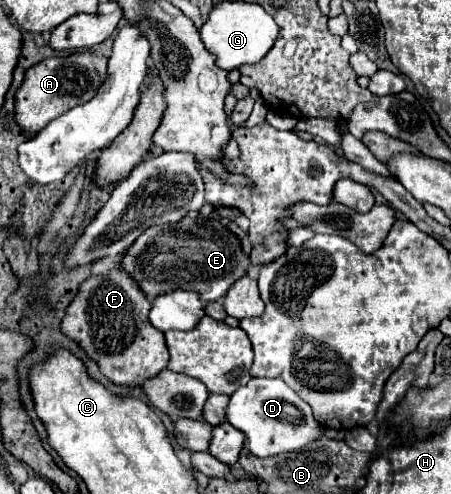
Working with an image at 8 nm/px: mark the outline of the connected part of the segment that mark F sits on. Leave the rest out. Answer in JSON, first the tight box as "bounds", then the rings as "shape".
{"bounds":[61,269,169,387],"shape":[[[115,269],[105,277],[89,277],[81,283],[77,297],[67,307],[61,321],[61,331],[75,341],[101,369],[101,373],[115,385],[141,387],[147,379],[157,377],[167,363],[169,351],[165,335],[149,323],[151,301],[147,301],[127,273]]]}

